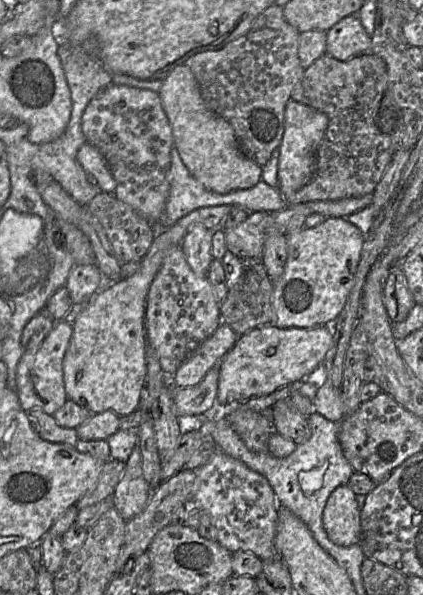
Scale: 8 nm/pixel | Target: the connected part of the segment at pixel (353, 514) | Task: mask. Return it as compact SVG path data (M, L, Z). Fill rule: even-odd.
M348 484L338 486L329 496L322 522L329 539L340 546L360 544L361 509Z

